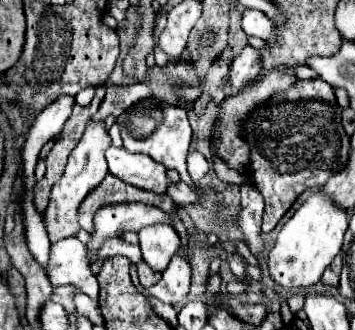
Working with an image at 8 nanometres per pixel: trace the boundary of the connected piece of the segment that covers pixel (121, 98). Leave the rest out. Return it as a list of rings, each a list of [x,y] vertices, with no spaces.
[[[108,85],[106,97],[94,119],[106,119],[108,115],[122,115],[128,107],[138,103],[140,99],[152,95],[146,85]]]

